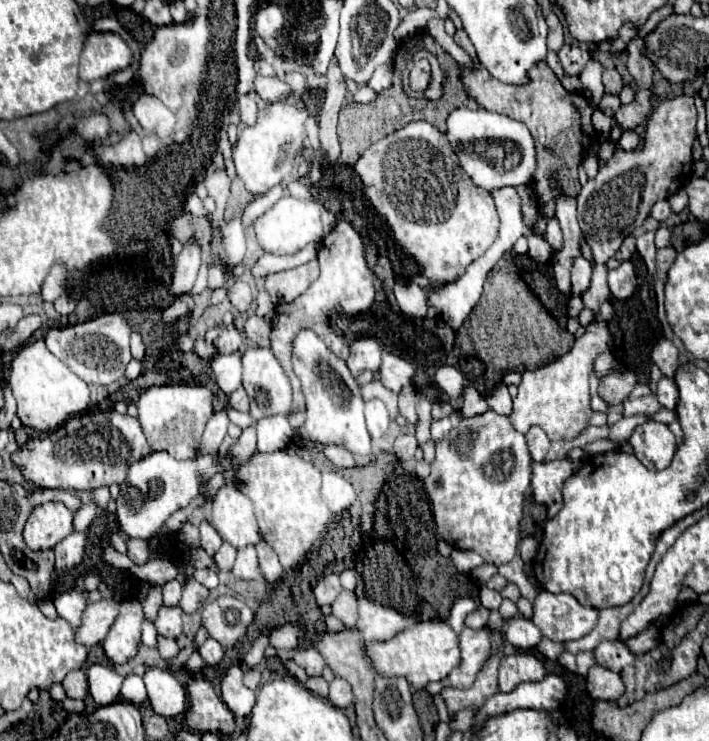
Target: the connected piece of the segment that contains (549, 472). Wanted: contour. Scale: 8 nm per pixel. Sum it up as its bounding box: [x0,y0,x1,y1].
[531,460,577,504]

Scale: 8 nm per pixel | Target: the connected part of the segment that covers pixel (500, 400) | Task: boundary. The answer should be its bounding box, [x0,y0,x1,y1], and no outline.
[487,384,511,412]

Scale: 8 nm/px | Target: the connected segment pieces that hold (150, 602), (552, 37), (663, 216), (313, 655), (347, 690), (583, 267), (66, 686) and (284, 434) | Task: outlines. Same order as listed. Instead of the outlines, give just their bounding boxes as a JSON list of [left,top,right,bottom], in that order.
[[141,584,163,622],[547,12,563,52],[651,200,671,222],[293,648,325,676],[327,678,353,708],[571,256,591,296],[61,670,87,700],[257,416,293,452]]

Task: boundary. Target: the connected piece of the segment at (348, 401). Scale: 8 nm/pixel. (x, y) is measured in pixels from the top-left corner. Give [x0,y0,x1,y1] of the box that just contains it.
[293,328,371,456]

